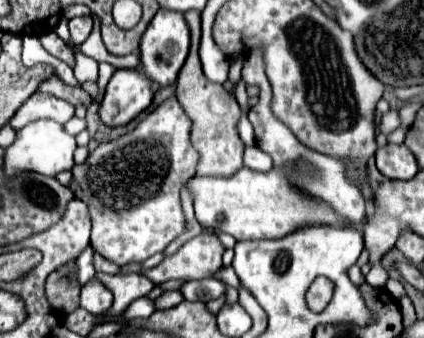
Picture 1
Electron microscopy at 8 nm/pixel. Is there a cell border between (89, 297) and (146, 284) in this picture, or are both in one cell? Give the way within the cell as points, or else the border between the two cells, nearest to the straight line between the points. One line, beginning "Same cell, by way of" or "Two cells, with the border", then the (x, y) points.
Two cells, with the border (101, 316), (111, 308), (114, 302), (113, 293), (111, 292), (111, 290), (109, 290), (109, 288), (107, 288)

